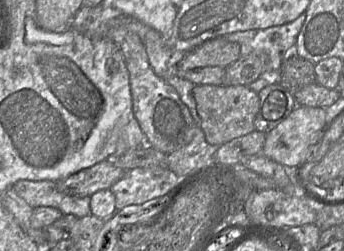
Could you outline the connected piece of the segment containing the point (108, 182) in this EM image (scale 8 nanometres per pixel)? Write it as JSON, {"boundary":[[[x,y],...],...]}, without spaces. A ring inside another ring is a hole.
{"boundary":[[[105,160],[56,182],[56,187],[69,196],[91,197],[97,191],[111,189],[125,173],[125,170]]]}

